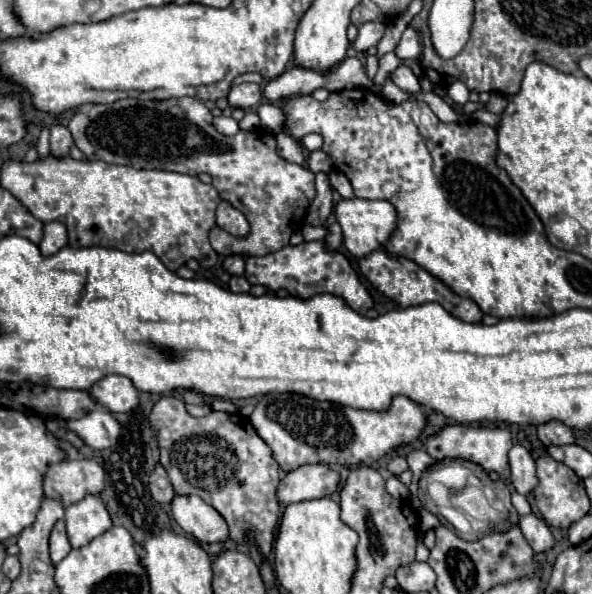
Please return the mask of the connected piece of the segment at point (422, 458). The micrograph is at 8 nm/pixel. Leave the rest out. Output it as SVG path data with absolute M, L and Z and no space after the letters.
M412 451L412 453L408 455L408 465L410 465L410 471L412 471L414 479L420 479L420 475L422 475L426 469L434 467L436 461L434 461L426 451Z

